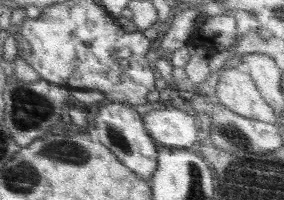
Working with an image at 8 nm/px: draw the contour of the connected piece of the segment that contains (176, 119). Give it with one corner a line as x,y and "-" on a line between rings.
180,105
172,106
169,109
163,106
147,107
143,109
142,123
148,135
164,147
190,147
196,141
198,129
194,125
194,117
180,110

